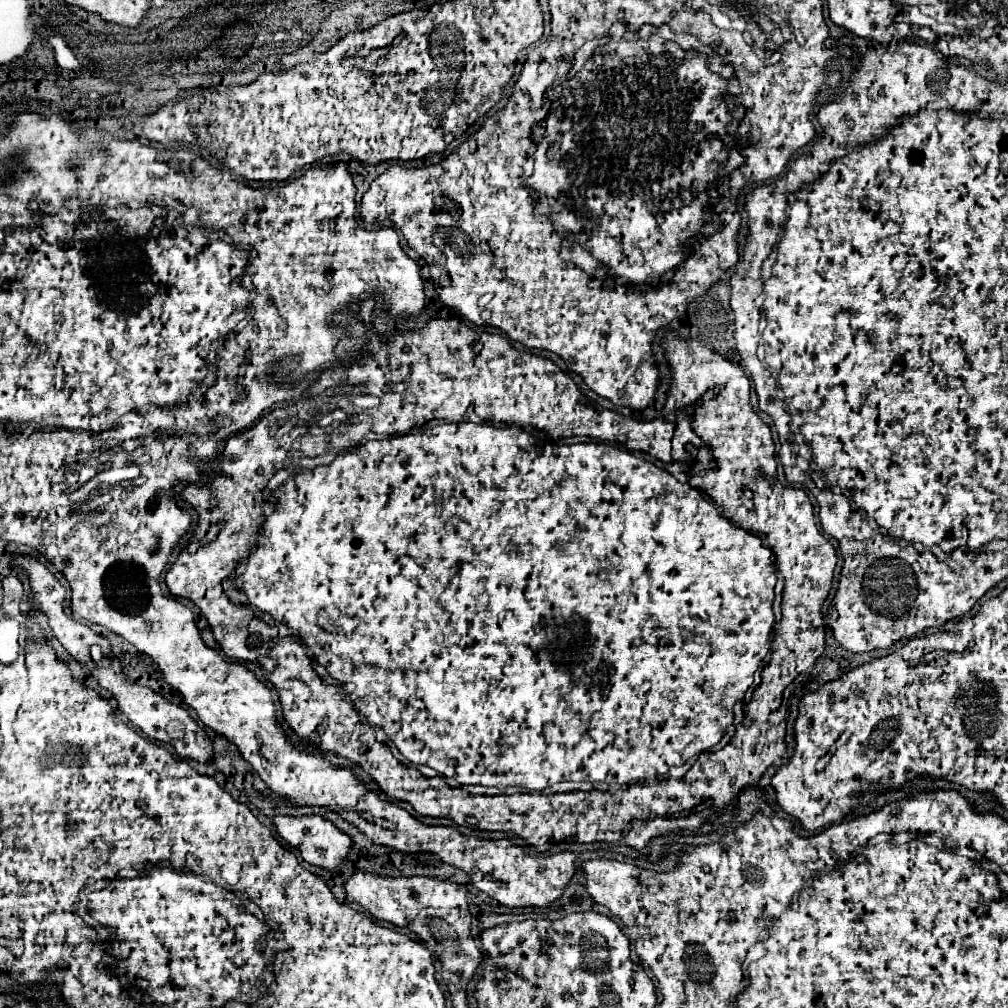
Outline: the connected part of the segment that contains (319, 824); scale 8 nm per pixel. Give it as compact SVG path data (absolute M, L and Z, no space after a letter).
M276 816L274 824L278 828L278 834L294 848L300 850L302 858L328 872L338 872L338 868L346 862L346 856L350 852L352 840L344 832L340 832L332 822L320 818L320 816L304 816L304 818L286 818L286 816Z

